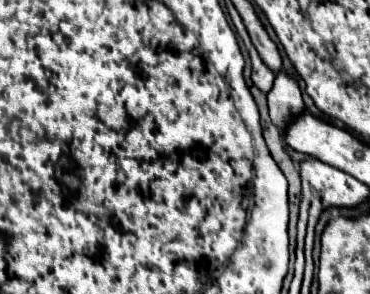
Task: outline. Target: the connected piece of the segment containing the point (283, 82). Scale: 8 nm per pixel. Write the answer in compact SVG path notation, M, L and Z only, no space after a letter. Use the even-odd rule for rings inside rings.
M279 72L271 92L267 94L269 100L269 114L273 124L283 130L287 120L291 120L291 116L303 112L303 98L301 98L301 90L299 84L287 74L287 72Z

